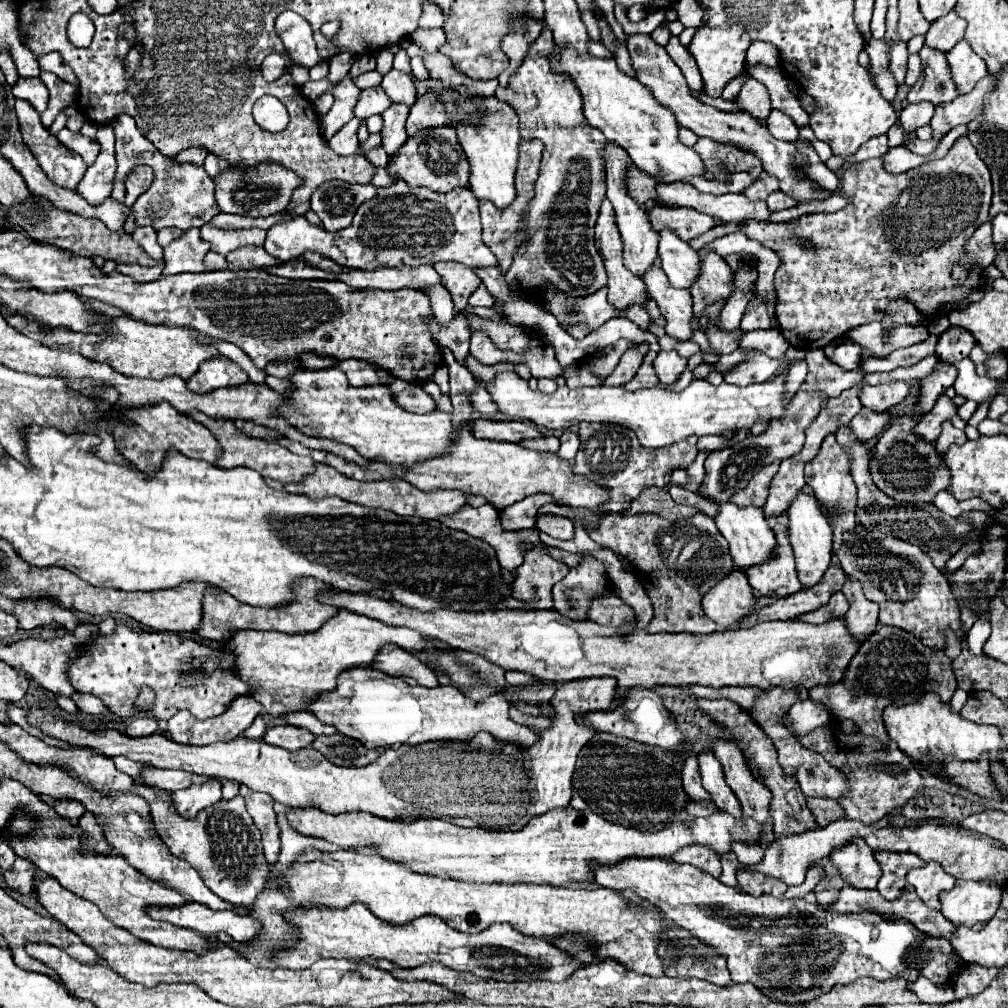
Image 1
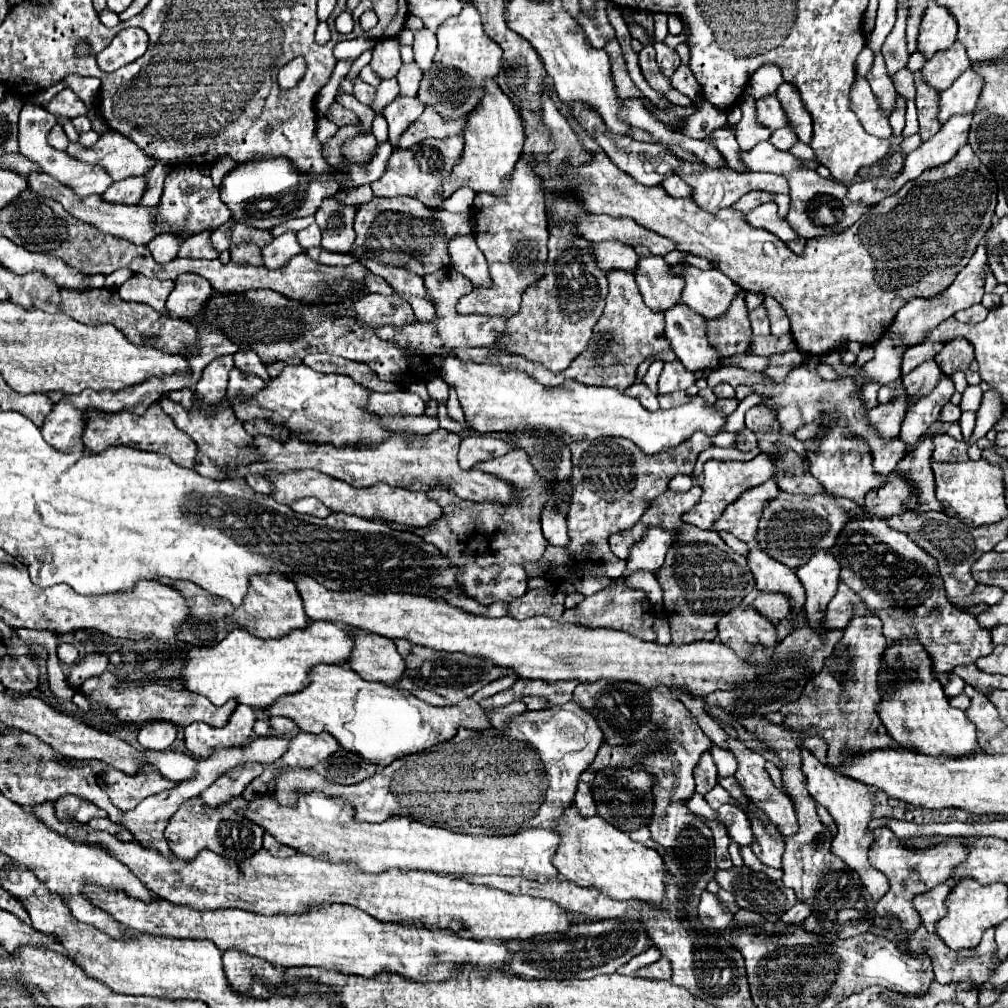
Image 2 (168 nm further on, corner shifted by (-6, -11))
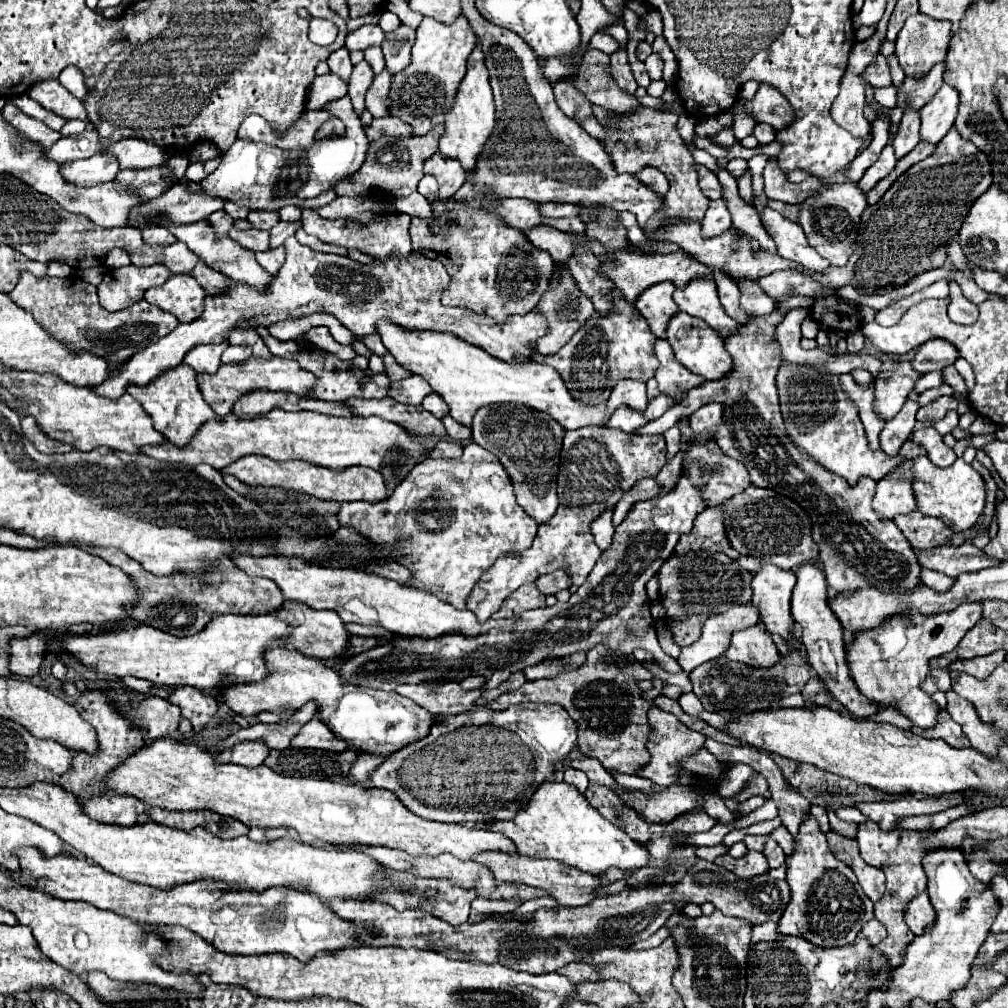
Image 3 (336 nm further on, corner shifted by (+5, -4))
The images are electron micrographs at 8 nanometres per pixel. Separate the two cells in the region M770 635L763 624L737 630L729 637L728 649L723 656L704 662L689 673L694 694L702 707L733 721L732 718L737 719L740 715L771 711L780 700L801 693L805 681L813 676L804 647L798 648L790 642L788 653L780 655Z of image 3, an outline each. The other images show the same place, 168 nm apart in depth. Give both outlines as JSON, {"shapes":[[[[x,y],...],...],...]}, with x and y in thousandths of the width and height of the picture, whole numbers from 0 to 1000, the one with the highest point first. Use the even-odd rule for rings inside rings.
{"shapes":[[[[757,619],[731,625],[723,632],[722,644],[717,649],[722,655],[746,662],[760,663],[774,655],[774,647]]],[[[784,637],[782,648],[776,649],[774,655],[763,662],[746,662],[743,659],[722,655],[717,650],[691,661],[684,668],[684,675],[696,701],[704,707],[710,707],[714,712],[721,711],[722,715],[727,715],[726,712],[731,713],[734,709],[769,703],[774,694],[795,688],[799,676],[805,671],[806,663],[798,642],[792,643]]]]}

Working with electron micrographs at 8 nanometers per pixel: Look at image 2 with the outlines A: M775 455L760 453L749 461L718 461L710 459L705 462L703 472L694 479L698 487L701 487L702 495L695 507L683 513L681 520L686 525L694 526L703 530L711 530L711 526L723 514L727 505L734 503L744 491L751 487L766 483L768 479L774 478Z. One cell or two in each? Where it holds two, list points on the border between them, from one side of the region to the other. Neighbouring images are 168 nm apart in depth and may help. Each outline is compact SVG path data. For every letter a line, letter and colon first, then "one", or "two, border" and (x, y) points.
A: one

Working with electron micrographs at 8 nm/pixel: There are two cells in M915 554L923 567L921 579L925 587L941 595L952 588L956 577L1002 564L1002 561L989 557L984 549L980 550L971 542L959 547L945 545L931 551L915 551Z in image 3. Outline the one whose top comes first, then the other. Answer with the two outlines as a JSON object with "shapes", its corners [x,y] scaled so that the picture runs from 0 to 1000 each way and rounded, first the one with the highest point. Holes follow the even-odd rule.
{"shapes":[[[[963,538],[951,543],[938,541],[926,544],[924,547],[908,547],[908,550],[916,563],[931,566],[945,573],[963,567],[973,567],[994,560],[994,557],[981,553],[976,549],[976,545],[972,546]]],[[[915,563],[914,574],[918,582],[936,590],[948,578],[948,574],[931,566]]]]}

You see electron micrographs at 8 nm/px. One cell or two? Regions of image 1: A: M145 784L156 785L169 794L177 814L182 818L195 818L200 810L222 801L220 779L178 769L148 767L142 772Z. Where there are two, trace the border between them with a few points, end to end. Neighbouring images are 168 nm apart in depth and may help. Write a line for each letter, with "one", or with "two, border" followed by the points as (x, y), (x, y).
A: two, border (208, 780), (201, 783), (192, 783), (188, 787), (168, 793)

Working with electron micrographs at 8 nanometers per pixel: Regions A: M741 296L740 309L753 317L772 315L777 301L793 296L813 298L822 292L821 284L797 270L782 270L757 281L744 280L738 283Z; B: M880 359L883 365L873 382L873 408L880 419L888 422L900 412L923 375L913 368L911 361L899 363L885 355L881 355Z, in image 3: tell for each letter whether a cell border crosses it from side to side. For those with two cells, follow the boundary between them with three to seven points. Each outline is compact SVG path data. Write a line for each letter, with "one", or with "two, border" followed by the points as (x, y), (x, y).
A: two, border (757, 281), (757, 285), (776, 301)
B: one

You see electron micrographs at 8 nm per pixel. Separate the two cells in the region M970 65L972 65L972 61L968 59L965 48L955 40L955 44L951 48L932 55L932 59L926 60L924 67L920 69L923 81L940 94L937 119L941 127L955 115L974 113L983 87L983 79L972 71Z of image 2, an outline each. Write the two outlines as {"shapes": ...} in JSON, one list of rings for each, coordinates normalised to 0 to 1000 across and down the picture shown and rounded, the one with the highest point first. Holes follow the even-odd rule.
{"shapes":[[[[947,40],[943,48],[931,51],[929,55],[925,55],[925,59],[919,60],[913,71],[916,80],[928,88],[928,91],[935,93],[962,64],[964,61],[960,59],[957,48]]],[[[964,67],[950,76],[938,90],[932,95],[930,118],[935,126],[947,114],[966,112],[968,102],[975,86],[975,78],[964,70]]]]}

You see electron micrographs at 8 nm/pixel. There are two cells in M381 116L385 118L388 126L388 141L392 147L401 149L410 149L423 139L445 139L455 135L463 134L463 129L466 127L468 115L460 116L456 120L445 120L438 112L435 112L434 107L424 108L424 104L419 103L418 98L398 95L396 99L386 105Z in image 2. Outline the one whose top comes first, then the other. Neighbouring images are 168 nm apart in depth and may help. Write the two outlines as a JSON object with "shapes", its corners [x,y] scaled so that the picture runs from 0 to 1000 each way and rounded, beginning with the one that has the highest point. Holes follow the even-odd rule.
{"shapes":[[[[398,93],[377,110],[384,121],[385,140],[388,141],[389,146],[395,147],[395,139],[400,130],[408,125],[420,110],[421,103],[416,102],[415,97]]],[[[431,106],[421,107],[420,112],[408,125],[404,126],[396,136],[395,147],[407,148],[420,138],[441,138],[459,133],[464,114],[456,115],[452,119],[441,119]]]]}

